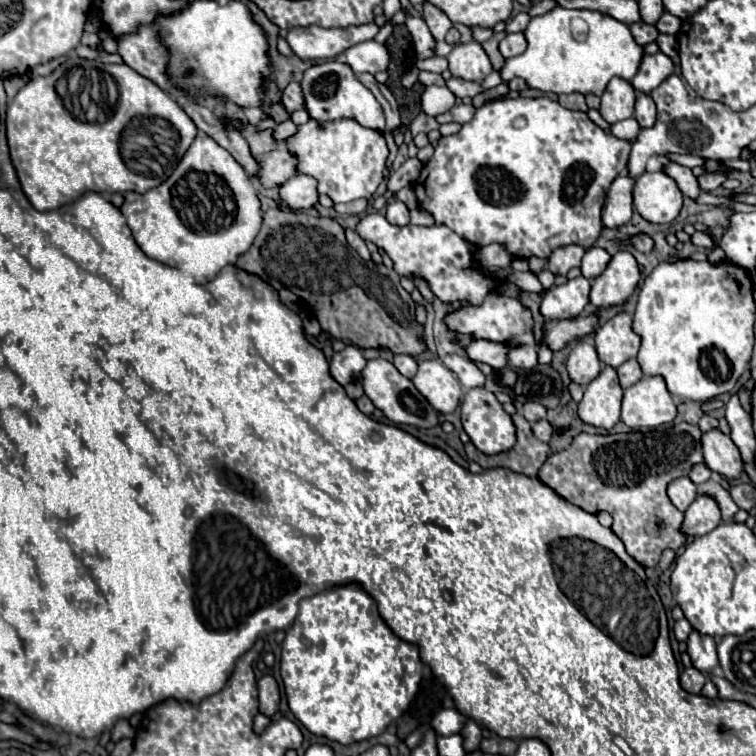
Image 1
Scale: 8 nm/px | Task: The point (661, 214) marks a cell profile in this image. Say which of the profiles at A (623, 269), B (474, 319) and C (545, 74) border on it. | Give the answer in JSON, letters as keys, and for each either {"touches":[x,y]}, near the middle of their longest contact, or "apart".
{"A":"apart","B":"apart","C":"apart"}

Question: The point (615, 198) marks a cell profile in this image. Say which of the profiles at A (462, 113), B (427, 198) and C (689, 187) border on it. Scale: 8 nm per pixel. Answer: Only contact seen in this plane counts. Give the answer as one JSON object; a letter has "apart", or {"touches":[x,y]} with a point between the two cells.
{"A":"apart","B":{"touches":[605,197]},"C":"apart"}

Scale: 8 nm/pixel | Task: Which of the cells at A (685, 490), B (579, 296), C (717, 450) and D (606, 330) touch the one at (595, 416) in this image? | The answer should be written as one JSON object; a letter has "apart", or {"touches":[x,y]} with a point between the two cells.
{"A":"apart","B":"apart","C":"apart","D":{"touches":[610,365]}}

